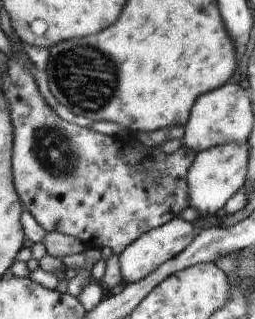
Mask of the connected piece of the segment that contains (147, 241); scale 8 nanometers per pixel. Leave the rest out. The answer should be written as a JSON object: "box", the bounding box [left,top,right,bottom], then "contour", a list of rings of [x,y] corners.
{"box":[118,218,193,284],"contour":[[[181,218],[172,219],[171,222],[164,223],[163,227],[156,227],[148,234],[143,234],[118,256],[122,278],[128,284],[147,278],[160,265],[179,255],[193,241],[193,238],[193,225]]]}

